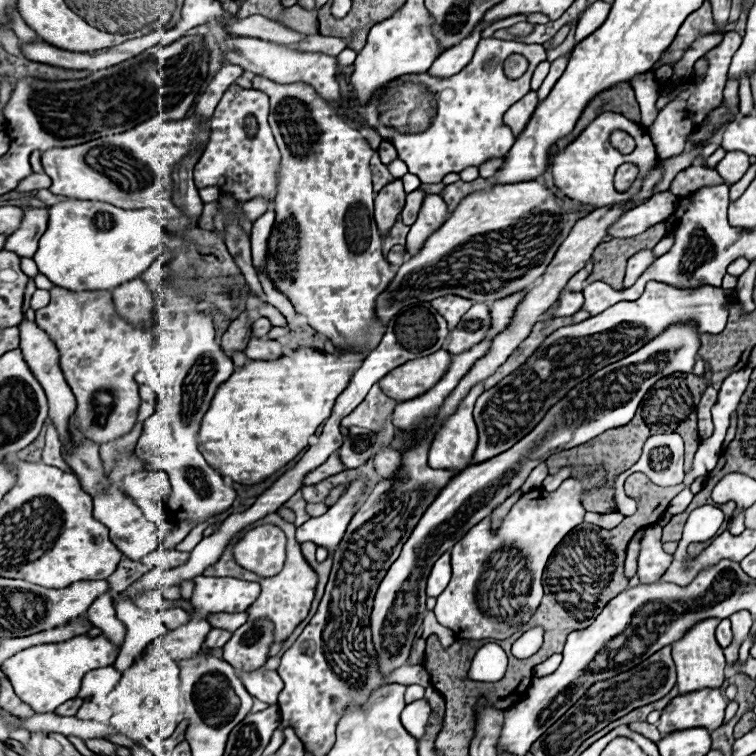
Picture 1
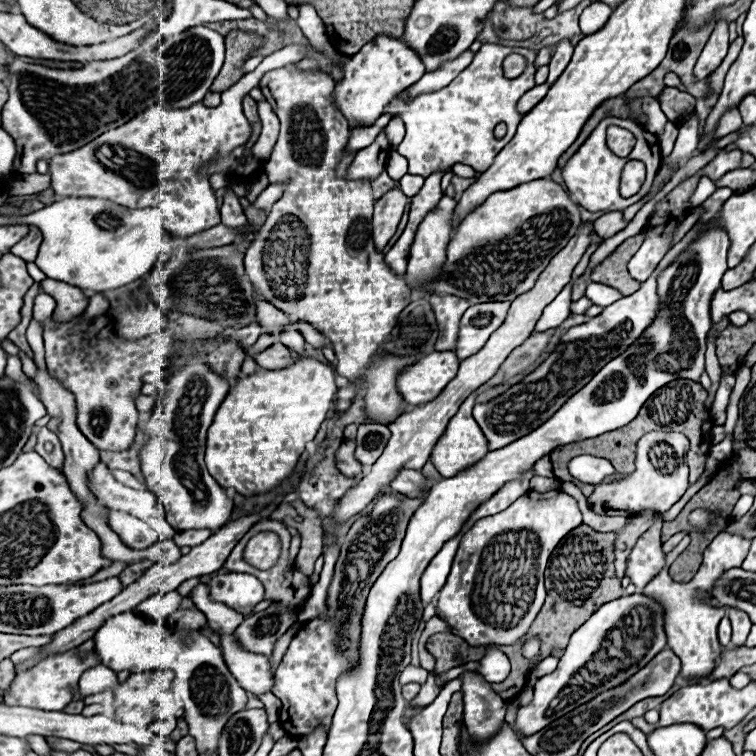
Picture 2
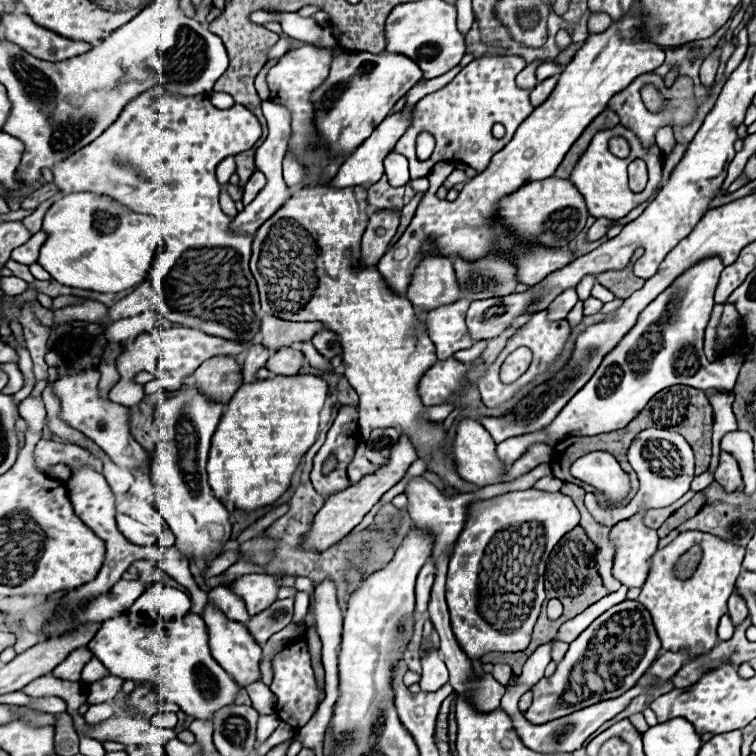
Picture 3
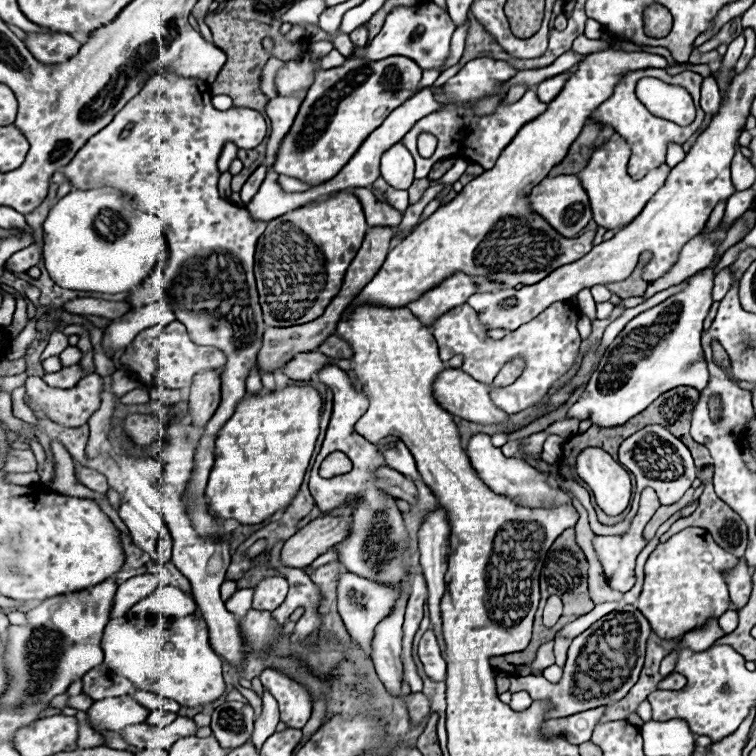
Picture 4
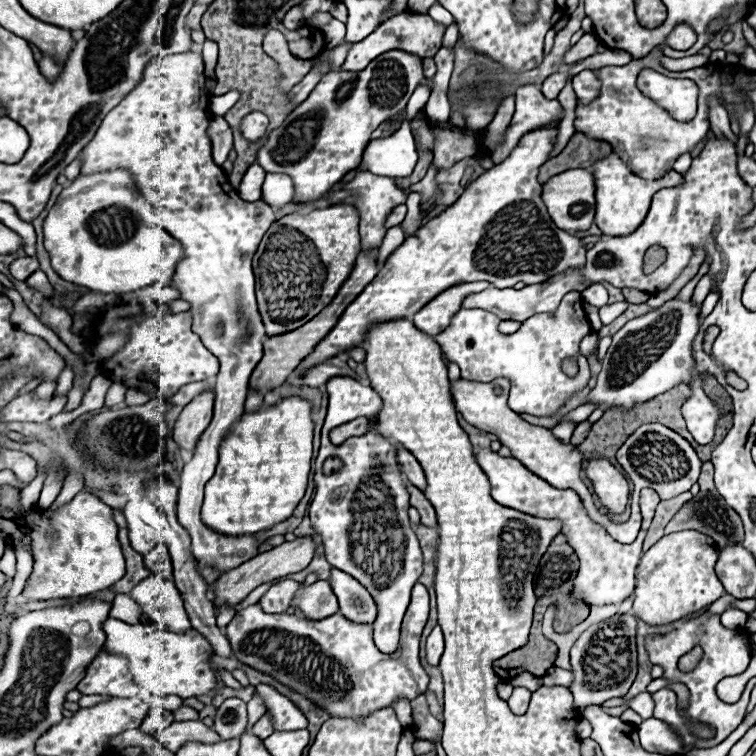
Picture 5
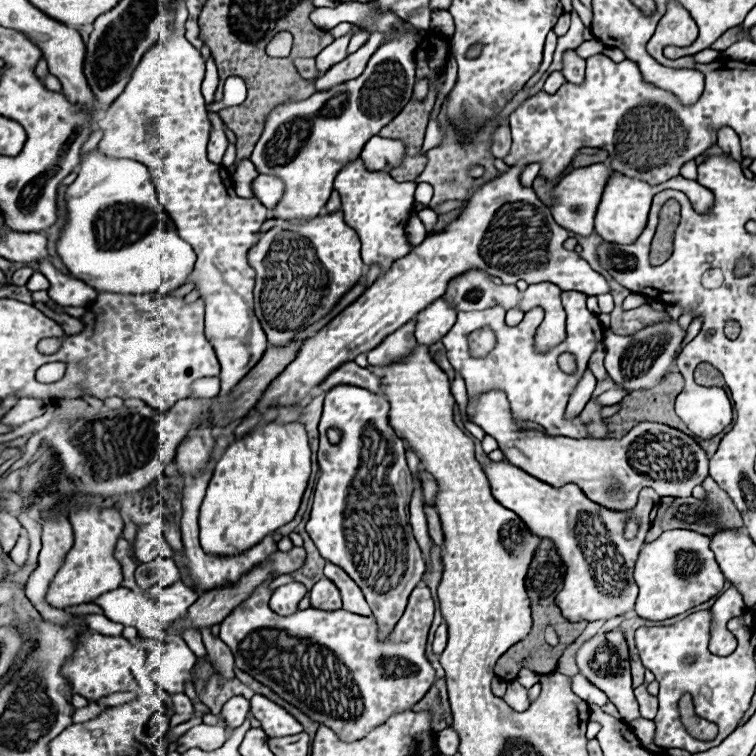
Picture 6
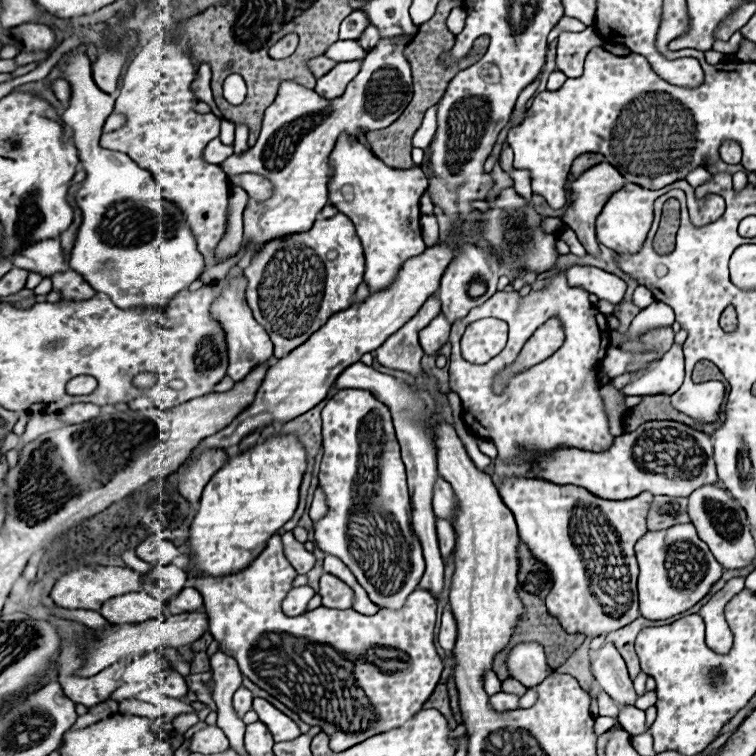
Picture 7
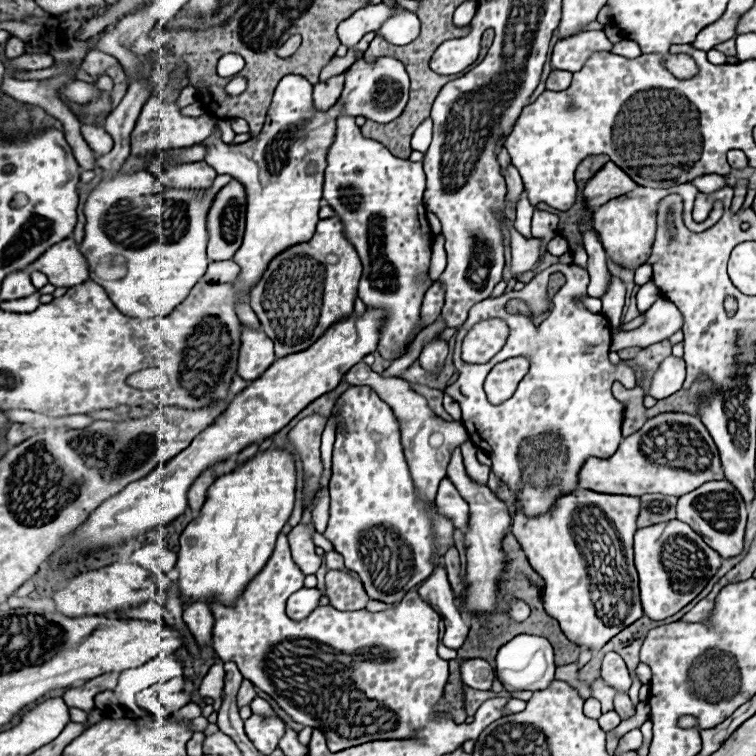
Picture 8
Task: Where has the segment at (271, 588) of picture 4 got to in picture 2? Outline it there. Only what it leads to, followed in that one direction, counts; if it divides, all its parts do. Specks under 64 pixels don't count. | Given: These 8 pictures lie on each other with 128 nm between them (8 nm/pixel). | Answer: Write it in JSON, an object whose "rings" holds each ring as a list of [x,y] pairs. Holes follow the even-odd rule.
{"rings":[[[230,572],[210,580],[210,596],[250,616],[254,606],[264,600],[264,586],[252,574]]]}

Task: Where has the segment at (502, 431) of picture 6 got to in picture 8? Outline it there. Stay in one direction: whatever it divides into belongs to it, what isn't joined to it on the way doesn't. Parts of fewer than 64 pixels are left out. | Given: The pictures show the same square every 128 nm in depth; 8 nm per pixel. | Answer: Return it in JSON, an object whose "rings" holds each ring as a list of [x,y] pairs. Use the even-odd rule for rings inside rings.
{"rings":[[[668,412],[650,418],[636,434],[624,438],[614,456],[588,458],[580,470],[580,488],[602,494],[642,496],[642,466],[646,466],[652,476],[652,486],[656,486],[648,490],[650,494],[658,492],[666,496],[682,496],[704,482],[724,478],[718,448],[700,418],[684,412]]]}

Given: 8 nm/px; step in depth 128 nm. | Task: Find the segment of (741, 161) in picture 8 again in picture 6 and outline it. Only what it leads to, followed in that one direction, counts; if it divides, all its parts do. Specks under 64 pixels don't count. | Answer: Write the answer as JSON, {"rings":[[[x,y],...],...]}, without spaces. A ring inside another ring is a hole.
{"rings":[[[722,128],[720,132],[718,132],[718,146],[722,148],[722,152],[724,154],[728,154],[730,158],[734,158],[734,160],[742,160],[742,156],[740,156],[740,140],[738,140],[738,136],[736,136],[736,132],[732,132],[732,128]]]}

